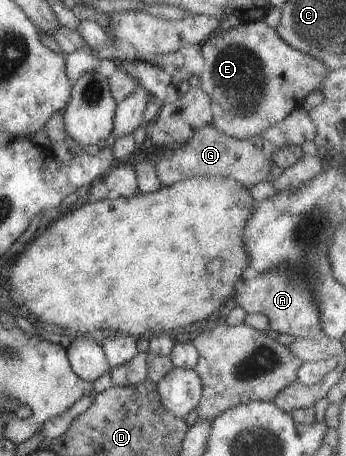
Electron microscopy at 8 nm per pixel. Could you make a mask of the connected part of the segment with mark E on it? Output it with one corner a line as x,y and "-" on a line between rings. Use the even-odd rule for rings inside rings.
260,19
239,21
226,31
214,32
200,45
203,58
198,88
210,99
214,130
230,138
252,138
269,126
284,120
304,98
320,90
328,68
307,54
288,46

